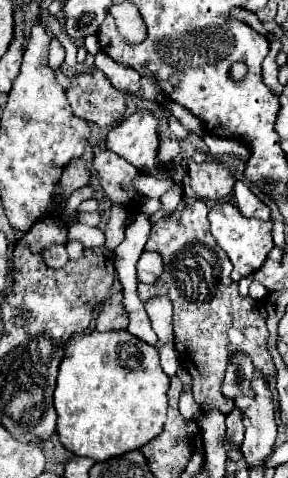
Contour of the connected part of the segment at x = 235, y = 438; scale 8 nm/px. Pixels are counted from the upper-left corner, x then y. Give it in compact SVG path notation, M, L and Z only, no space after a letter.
M234 409L228 417L226 417L226 439L230 441L230 445L238 447L244 435L244 425L242 425L242 417L240 417L240 409Z

